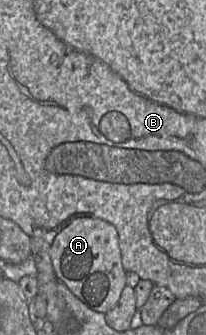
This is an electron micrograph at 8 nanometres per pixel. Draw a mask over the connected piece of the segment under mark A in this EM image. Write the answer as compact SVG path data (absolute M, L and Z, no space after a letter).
M77 218L55 236L49 254L56 277L80 301L104 314L116 306L127 285L127 277L113 224L101 218Z

